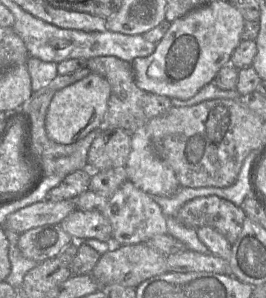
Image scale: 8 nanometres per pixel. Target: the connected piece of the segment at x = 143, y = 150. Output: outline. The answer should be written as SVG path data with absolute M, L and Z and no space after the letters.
M146 125L131 133L131 151L125 165L128 181L149 195L172 196L181 187L174 171L156 154Z

